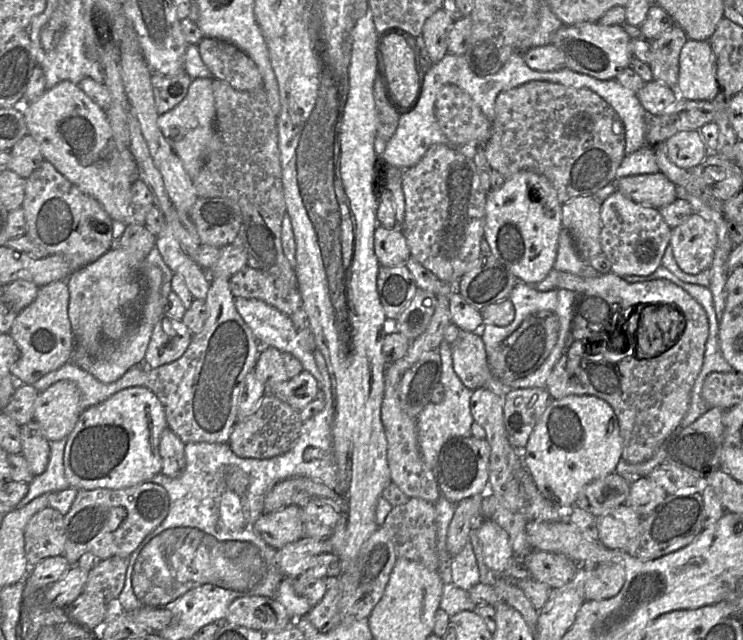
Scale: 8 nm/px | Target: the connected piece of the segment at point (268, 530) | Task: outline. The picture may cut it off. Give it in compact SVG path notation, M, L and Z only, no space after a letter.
M290 505L276 512L265 513L257 519L254 529L267 545L280 549L304 537L302 508Z

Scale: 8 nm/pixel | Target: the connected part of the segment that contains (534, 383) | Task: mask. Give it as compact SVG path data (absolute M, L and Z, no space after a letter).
M567 324L567 329L561 329L559 341L555 345L544 361L544 363L533 373L527 375L526 377L516 379L505 385L505 390L508 389L518 389L518 388L544 388L546 389L546 383L549 375L551 374L555 364L560 359L565 345L567 343L567 335L569 331L570 324Z

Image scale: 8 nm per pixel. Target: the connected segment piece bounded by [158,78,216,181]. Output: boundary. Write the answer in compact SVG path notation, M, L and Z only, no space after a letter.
M192 79L184 99L173 109L158 117L158 126L164 138L181 159L185 171L193 181L203 166L208 146L214 137L216 111L212 90L213 79Z

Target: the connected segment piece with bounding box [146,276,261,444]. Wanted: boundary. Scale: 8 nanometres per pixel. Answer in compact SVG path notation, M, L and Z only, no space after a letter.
M211 277L205 299L208 317L200 332L192 336L184 354L177 360L154 369L148 369L146 387L156 394L162 403L168 427L186 443L228 443L237 422L240 391L247 374L254 370L260 345L249 326L238 313L229 277Z

